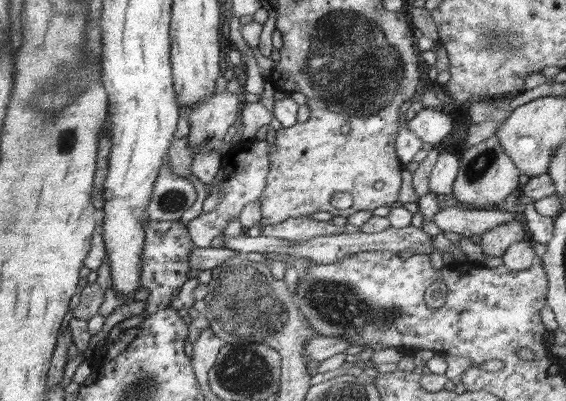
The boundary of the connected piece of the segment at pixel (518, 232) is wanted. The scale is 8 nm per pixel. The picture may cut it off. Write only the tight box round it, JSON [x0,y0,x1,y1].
[481,216,525,257]

